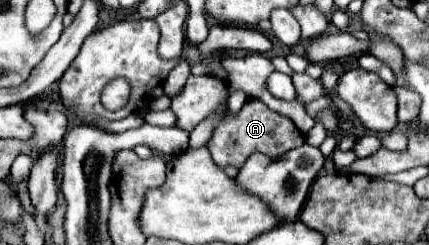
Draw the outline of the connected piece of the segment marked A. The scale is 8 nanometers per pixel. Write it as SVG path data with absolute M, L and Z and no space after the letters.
M247 98L247 102L243 104L243 108L239 112L233 114L227 108L222 112L221 119L213 128L213 136L209 138L209 142L205 146L211 152L211 158L215 160L215 164L219 164L221 168L231 166L231 164L241 168L245 164L245 158L249 158L253 152L263 152L271 158L277 158L301 144L305 144L305 134L299 132L299 128L293 124L293 120L289 120L287 116L283 116L279 112L273 112L259 98Z

